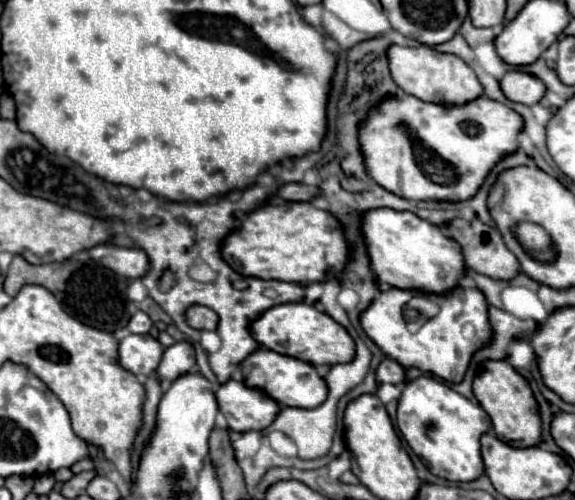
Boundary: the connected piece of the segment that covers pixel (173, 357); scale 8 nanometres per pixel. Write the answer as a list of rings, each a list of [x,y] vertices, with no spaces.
[[[175,342],[173,346],[165,348],[163,360],[157,368],[157,376],[175,380],[177,376],[189,372],[195,366],[195,348],[191,342]]]

